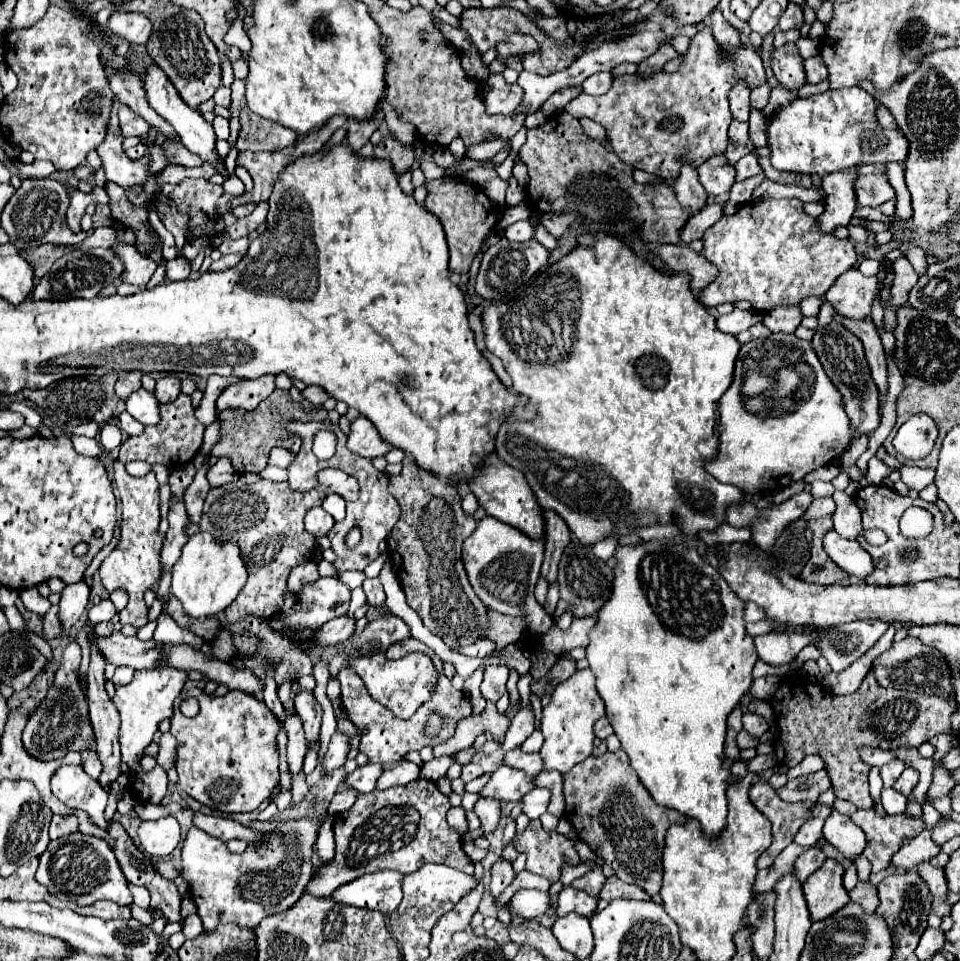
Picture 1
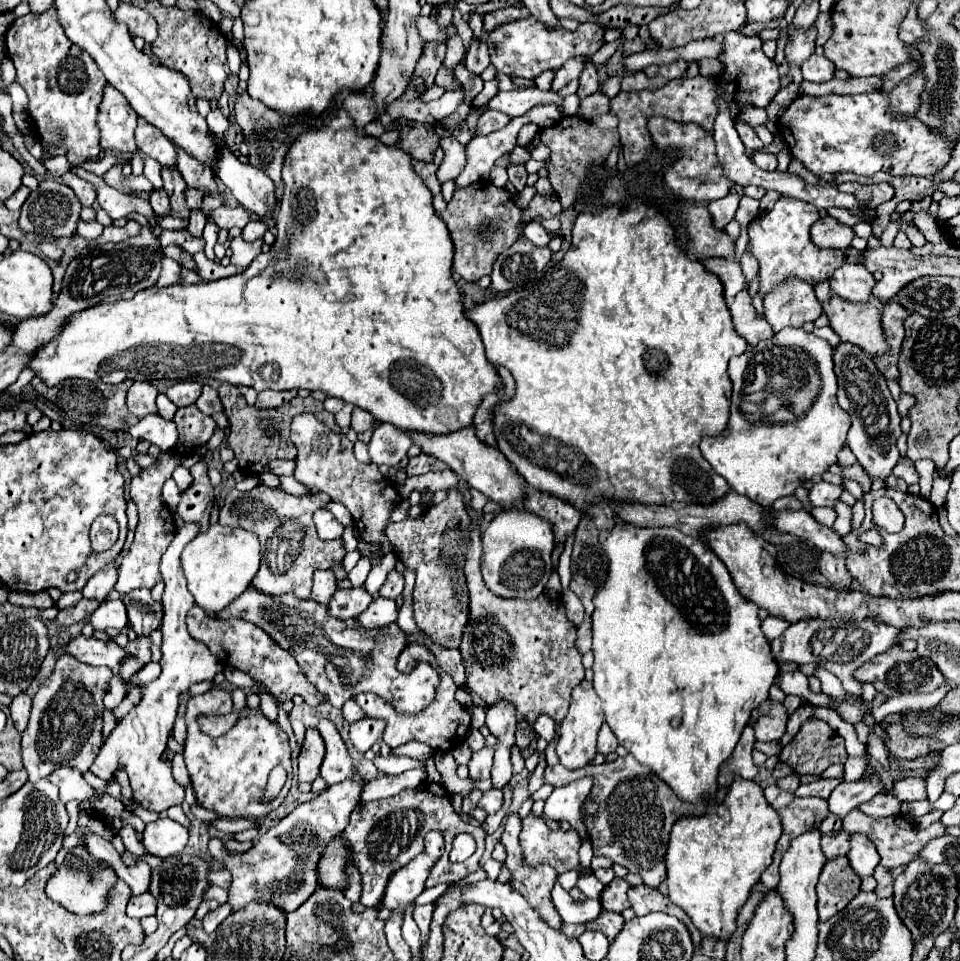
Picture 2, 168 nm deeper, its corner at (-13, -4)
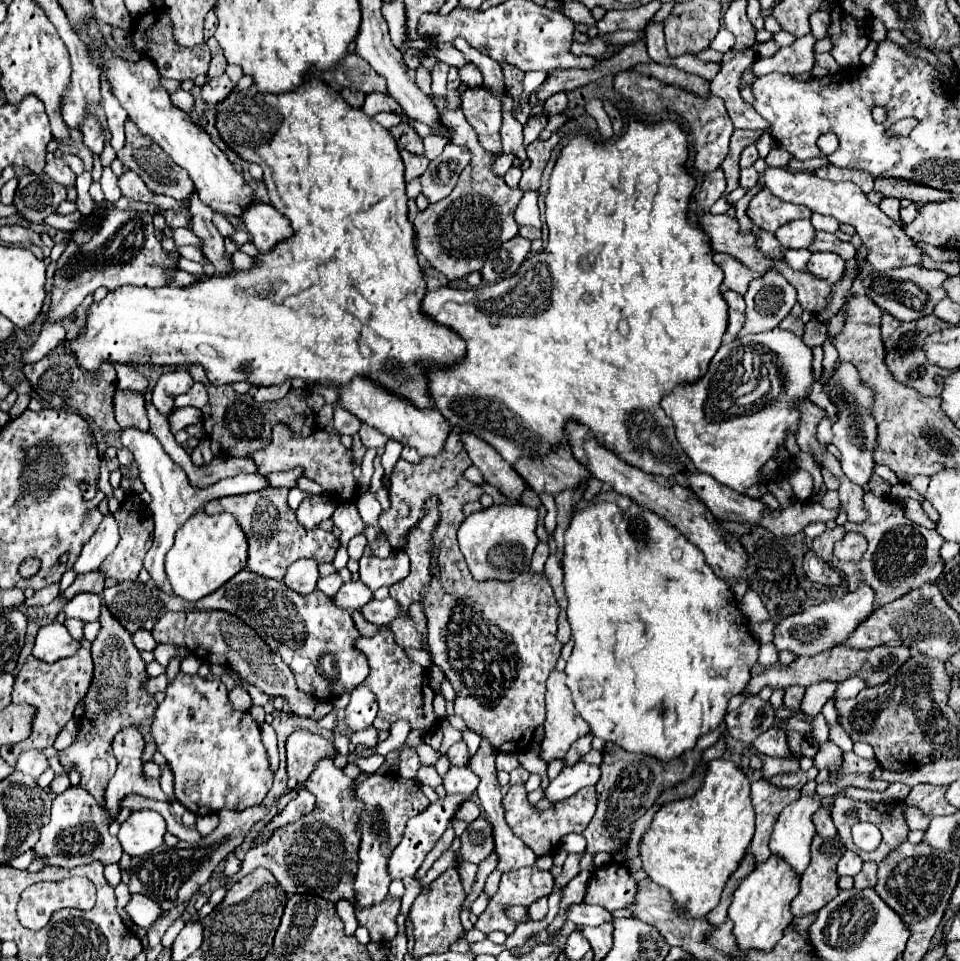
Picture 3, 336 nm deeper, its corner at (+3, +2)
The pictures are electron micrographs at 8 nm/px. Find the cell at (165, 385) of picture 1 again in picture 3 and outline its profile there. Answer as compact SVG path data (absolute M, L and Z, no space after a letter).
M178 369L178 371L170 371L166 375L162 375L158 379L158 383L152 389L152 403L156 405L156 409L164 415L170 415L170 411L174 409L174 397L186 393L192 387L192 377L186 369Z

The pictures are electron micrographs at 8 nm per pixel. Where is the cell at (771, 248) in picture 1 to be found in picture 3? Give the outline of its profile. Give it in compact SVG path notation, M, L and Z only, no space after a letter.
M762 189L752 197L746 215L752 219L752 223L756 227L770 231L770 233L776 233L776 229L782 227L784 223L788 223L792 219L810 217L812 211L808 207L802 207L802 205L780 201L768 189Z

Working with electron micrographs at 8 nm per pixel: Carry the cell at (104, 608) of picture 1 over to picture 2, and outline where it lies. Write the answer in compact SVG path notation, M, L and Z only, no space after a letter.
M104 601L92 615L90 615L90 625L100 631L120 631L128 625L126 617L126 607L122 601Z

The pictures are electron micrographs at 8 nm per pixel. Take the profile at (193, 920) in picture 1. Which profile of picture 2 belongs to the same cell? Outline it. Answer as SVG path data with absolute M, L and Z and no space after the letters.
M220 905L216 911L208 913L208 915L202 919L206 933L212 933L212 931L214 931L230 913L232 913L232 907L228 907L228 905Z

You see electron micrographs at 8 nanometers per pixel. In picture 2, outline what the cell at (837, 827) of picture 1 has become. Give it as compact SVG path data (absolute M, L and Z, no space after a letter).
M852 835L850 843L852 843L852 849L848 851L848 859L850 859L850 865L856 871L856 875L860 875L860 877L872 875L876 865L880 863L880 855L878 855L874 843L866 835Z

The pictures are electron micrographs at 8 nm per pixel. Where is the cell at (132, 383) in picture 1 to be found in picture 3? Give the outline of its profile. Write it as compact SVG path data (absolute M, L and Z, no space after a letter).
M118 389L114 393L114 413L122 429L126 429L128 425L136 425L138 429L148 431L148 417L146 417L142 393L130 389Z

